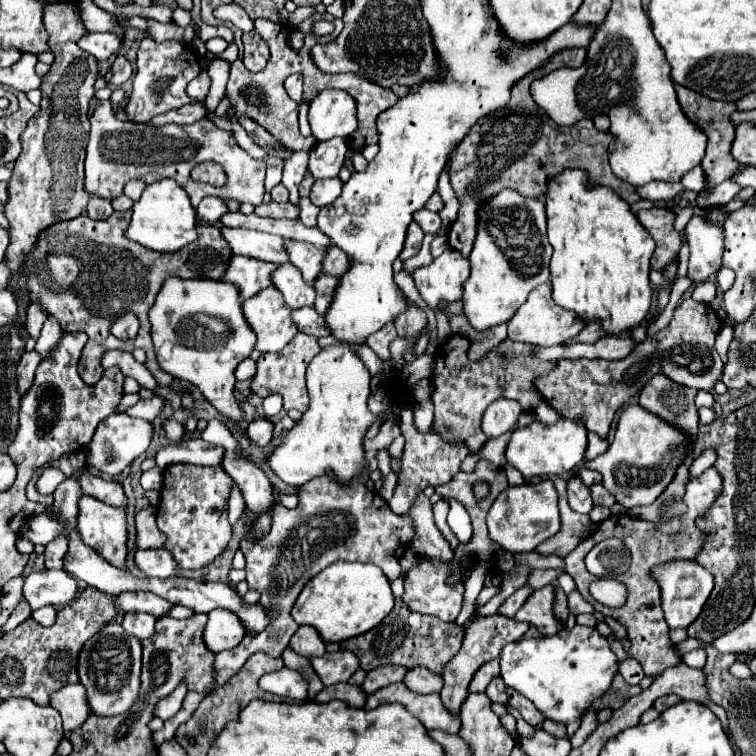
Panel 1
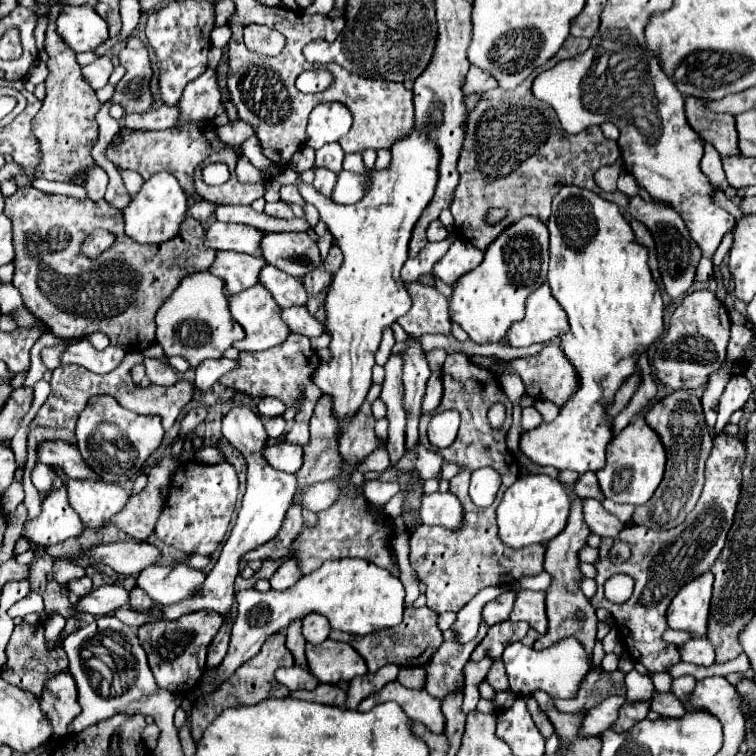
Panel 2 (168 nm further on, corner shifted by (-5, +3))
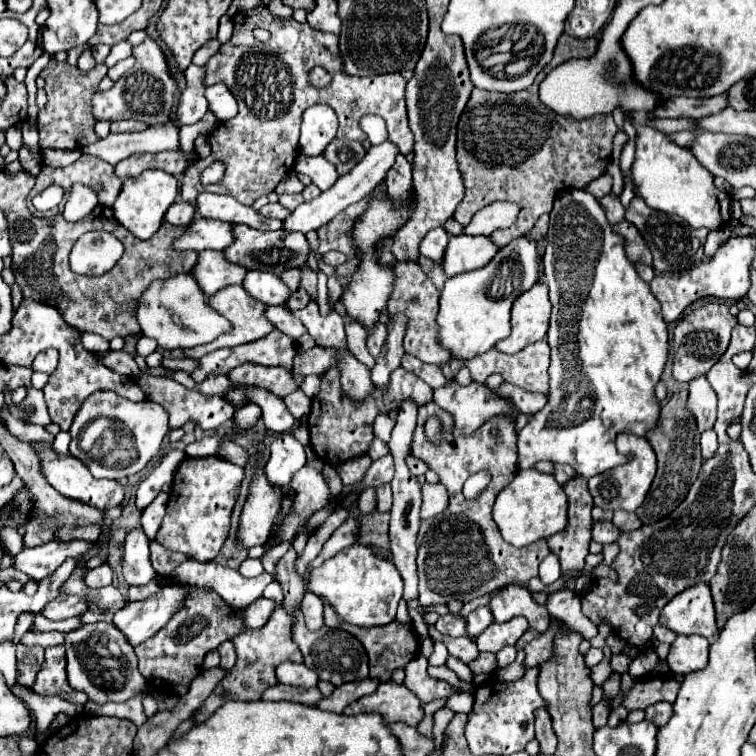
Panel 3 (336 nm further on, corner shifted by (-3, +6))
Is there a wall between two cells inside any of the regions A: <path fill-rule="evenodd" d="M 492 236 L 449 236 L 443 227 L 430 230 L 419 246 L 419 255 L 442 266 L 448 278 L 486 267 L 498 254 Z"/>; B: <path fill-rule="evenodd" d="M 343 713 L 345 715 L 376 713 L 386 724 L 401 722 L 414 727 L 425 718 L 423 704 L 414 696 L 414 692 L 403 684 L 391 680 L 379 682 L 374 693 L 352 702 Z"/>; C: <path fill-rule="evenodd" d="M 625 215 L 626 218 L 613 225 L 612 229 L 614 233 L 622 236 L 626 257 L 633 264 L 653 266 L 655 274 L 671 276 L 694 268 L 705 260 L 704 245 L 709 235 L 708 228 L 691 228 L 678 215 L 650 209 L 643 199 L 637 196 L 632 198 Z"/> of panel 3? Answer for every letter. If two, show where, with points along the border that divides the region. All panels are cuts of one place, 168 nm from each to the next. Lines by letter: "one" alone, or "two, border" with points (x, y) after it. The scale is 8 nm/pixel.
A: two, border (449, 236), (445, 251), (441, 265)
B: one
C: two, border (625, 219), (637, 229), (644, 240), (652, 255), (653, 265)

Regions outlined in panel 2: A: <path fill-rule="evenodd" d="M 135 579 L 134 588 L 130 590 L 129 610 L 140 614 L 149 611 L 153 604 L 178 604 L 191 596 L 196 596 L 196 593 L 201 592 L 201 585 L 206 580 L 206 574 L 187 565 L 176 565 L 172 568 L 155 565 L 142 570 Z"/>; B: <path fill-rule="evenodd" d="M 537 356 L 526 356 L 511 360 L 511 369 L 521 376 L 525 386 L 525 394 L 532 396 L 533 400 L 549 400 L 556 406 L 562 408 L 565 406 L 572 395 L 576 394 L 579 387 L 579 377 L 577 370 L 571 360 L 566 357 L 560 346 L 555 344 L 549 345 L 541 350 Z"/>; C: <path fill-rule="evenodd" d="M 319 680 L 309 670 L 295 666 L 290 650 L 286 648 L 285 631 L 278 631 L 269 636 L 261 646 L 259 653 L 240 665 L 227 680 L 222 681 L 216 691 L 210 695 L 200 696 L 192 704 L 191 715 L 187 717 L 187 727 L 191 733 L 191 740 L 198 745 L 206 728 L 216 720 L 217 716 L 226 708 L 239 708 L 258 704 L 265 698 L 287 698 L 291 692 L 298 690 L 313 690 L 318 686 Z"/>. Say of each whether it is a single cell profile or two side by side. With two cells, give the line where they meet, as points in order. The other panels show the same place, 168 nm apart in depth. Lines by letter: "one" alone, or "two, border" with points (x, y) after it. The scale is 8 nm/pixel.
A: two, border (134, 587), (139, 587), (154, 603)
B: one
C: two, border (294, 665), (281, 666), (274, 673), (274, 677), (291, 691)

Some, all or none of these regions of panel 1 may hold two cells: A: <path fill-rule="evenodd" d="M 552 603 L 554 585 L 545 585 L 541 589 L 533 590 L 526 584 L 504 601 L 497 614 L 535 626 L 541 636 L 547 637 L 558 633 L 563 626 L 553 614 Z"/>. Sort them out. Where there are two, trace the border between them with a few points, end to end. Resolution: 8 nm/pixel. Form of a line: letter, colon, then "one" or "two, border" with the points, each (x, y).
A: two, border (534, 590), (515, 612), (514, 617)

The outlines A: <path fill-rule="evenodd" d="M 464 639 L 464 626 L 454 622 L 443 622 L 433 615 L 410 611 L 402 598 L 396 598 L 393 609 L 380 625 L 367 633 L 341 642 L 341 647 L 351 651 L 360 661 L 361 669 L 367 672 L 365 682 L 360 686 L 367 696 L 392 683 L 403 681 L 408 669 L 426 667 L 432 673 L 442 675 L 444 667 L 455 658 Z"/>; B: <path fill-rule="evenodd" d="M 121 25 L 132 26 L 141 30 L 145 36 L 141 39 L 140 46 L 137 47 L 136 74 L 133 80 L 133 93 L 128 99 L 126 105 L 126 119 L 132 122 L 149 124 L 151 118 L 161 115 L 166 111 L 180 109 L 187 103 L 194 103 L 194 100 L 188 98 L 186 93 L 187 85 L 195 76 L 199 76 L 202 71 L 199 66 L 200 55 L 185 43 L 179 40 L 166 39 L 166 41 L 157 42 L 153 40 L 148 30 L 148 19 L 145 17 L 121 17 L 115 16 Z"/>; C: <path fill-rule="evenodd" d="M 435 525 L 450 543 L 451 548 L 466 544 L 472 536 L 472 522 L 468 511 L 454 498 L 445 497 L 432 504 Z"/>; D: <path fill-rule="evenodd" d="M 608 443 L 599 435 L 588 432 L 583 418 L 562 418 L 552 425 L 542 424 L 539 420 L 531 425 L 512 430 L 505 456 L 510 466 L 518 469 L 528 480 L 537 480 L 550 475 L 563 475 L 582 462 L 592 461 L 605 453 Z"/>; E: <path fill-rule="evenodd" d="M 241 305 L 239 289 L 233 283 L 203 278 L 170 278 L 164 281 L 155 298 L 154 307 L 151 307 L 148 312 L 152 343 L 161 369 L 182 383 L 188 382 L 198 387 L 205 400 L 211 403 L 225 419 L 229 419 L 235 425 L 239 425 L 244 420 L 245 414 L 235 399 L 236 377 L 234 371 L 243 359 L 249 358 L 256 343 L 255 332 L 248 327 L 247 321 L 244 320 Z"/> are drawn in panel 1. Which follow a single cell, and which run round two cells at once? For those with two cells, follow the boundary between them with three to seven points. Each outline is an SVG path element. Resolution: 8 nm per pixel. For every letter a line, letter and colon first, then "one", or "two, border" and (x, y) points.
A: two, border (407, 670), (399, 665), (382, 665), (367, 672)
B: one
C: two, border (444, 498), (448, 504), (446, 522), (460, 543)
D: two, border (588, 432), (586, 447), (584, 461)
E: one

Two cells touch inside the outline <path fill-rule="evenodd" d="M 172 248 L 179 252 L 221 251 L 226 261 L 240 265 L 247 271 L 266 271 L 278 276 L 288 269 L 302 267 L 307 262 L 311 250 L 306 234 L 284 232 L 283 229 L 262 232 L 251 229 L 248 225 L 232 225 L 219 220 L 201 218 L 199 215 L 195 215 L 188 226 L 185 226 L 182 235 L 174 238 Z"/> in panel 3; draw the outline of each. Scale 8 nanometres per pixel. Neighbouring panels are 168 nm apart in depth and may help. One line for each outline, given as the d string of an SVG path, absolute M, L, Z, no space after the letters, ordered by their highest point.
M195 215L188 226L185 226L184 233L174 238L172 248L179 252L221 251L233 244L233 241L232 224Z
M244 224L232 225L232 229L234 232L233 244L225 247L221 253L226 261L240 265L247 271L266 271L280 276L288 269L302 267L307 262L311 248L309 248L306 234L284 232L283 229L262 232Z

